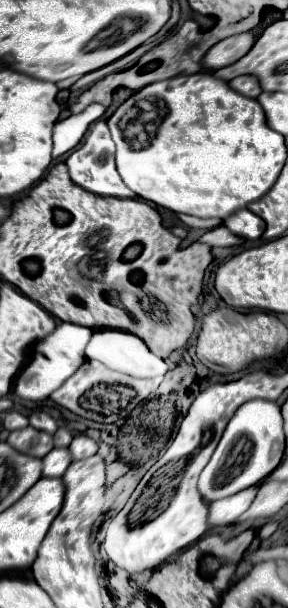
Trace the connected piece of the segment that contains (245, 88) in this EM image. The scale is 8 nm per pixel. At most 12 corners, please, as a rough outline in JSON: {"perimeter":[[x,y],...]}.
{"perimeter":[[240,75],[230,85],[244,97],[256,97],[262,93],[258,79],[252,75]]}

